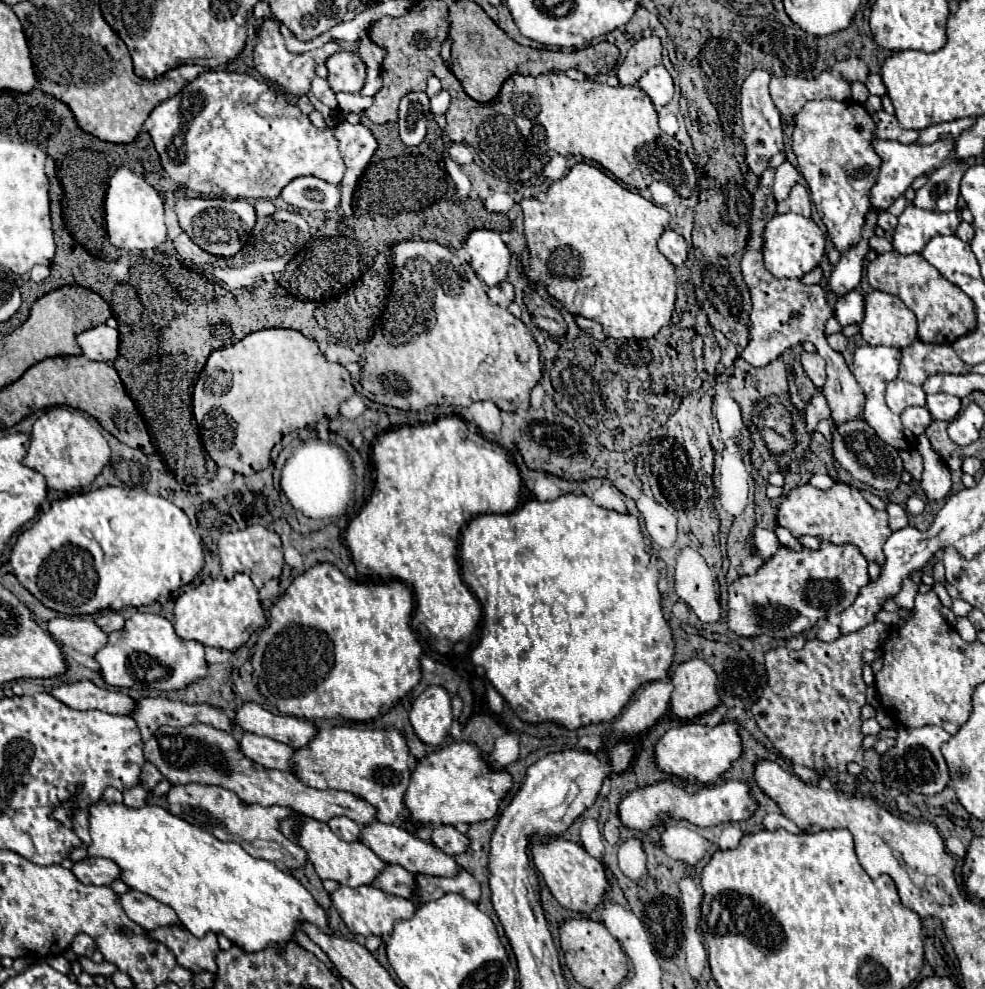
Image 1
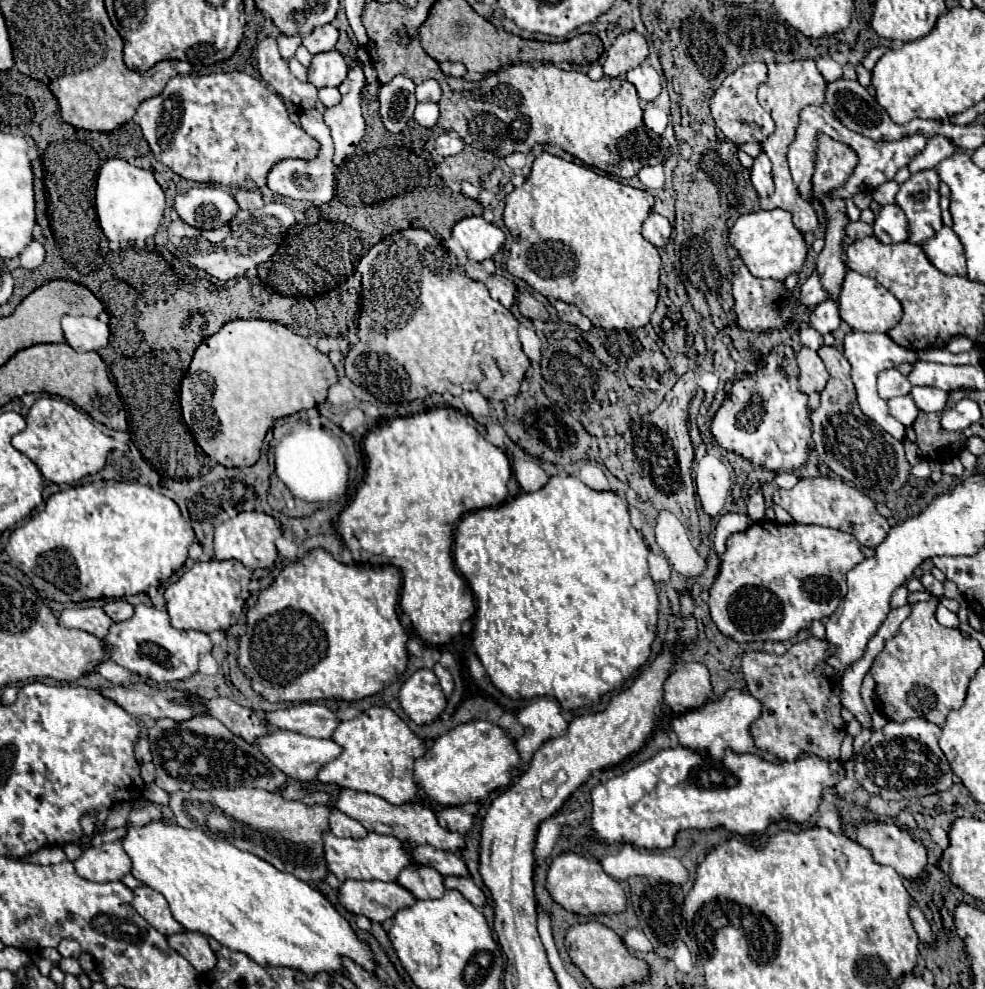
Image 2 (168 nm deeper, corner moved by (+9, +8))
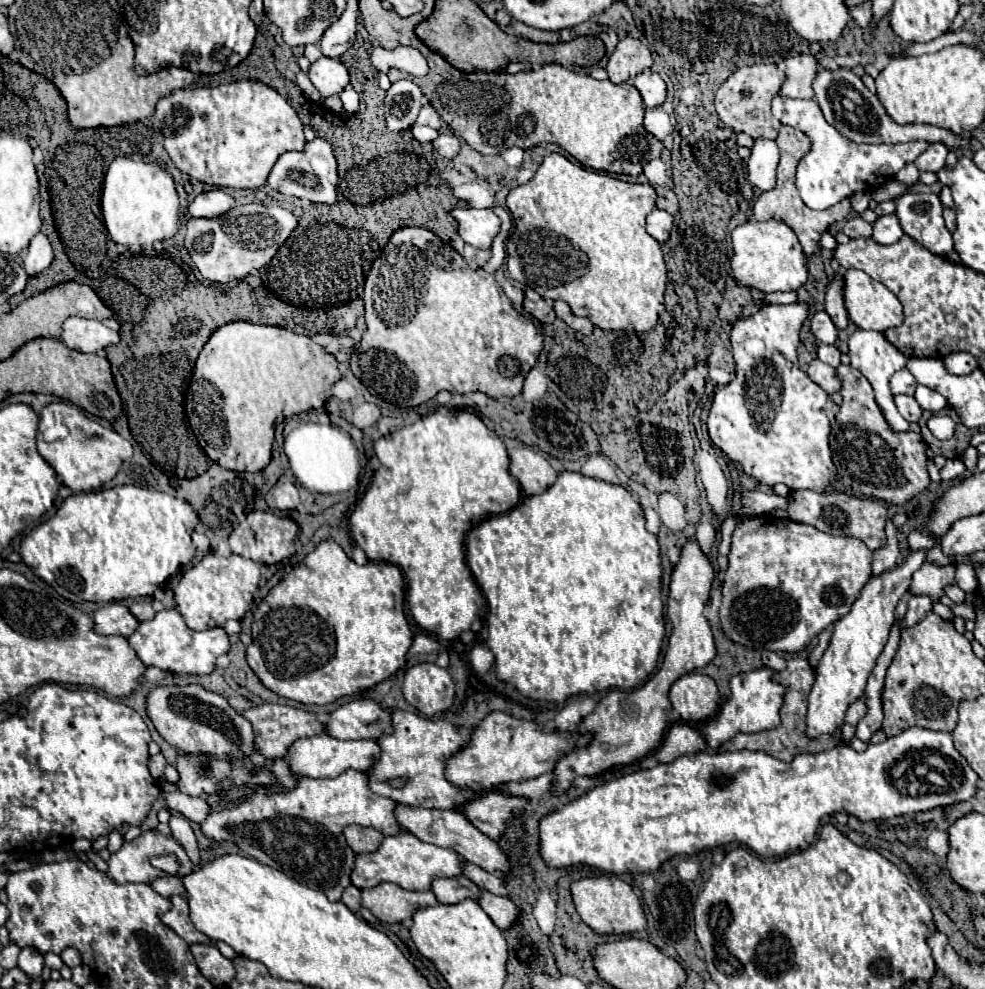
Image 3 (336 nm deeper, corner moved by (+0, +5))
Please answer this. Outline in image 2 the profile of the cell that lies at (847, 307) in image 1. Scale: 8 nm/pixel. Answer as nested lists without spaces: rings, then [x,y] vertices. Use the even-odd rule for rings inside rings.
[[[828,298],[824,302],[820,302],[814,312],[810,314],[810,326],[814,326],[820,334],[826,332],[834,332],[840,326],[840,310],[838,310],[838,302]]]

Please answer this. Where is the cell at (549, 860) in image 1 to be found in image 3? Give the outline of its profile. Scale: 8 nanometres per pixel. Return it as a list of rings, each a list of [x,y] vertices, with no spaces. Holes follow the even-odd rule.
[[[601,875],[575,881],[571,885],[571,893],[579,917],[587,927],[591,927],[599,935],[623,935],[643,931],[647,927],[645,911],[641,907],[639,897],[635,895],[633,887],[617,875]]]

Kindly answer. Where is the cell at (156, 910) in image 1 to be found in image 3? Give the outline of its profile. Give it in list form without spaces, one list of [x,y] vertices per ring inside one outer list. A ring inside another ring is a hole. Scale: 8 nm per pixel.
[[[171,897],[171,911],[165,913],[161,919],[165,925],[169,925],[181,939],[185,939],[189,945],[195,945],[195,943],[205,943],[205,945],[211,945],[213,941],[203,935],[201,931],[195,929],[193,921],[189,919],[189,903],[185,897]]]

